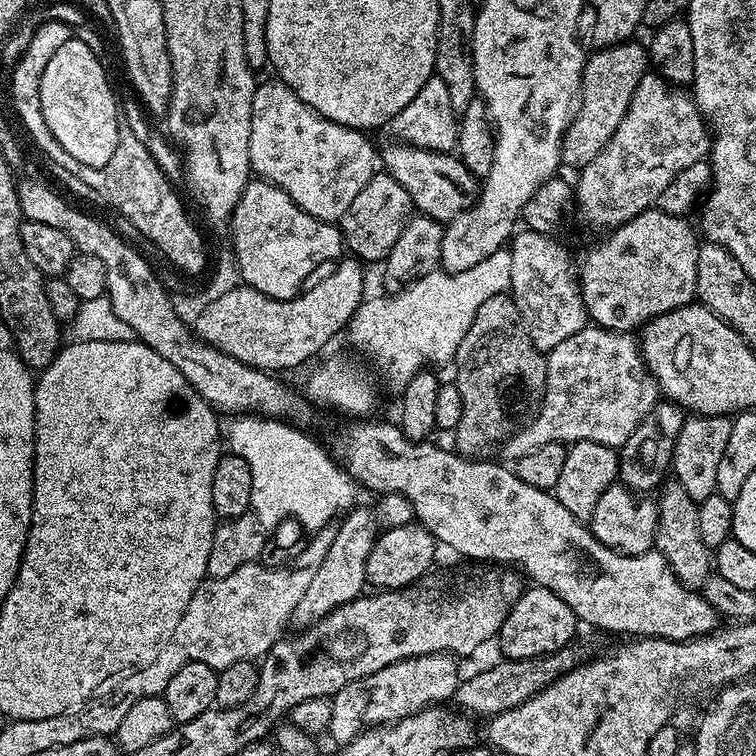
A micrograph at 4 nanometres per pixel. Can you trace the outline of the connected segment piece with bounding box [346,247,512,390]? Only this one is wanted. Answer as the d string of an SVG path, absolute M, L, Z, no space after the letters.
M507 247L499 248L490 254L490 258L486 258L486 262L478 262L478 266L470 266L470 270L437 270L426 274L426 278L418 278L418 282L406 286L401 292L369 295L353 314L346 329L346 337L358 351L365 352L380 367L380 376L390 387L395 390L404 389L416 374L434 366L430 364L451 365L455 361L458 346L462 346L462 338L466 338L466 330L470 330L470 322L474 322L474 314L478 314L478 306L482 306L486 298L494 298L511 289L511 257Z

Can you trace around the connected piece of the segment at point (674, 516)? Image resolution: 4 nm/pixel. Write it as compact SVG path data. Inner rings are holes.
M675 482L665 483L659 489L660 498L655 501L657 508L657 524L655 534L655 551L666 558L670 570L687 588L699 589L705 577L710 574L710 550L702 542L702 534L698 530L697 501L682 490L682 486Z

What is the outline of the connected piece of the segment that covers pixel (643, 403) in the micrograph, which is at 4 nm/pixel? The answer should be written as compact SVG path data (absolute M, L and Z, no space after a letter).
M589 326L578 330L578 334L570 334L566 342L558 342L558 346L554 346L552 351L547 353L546 359L548 373L544 399L540 401L535 415L527 421L528 428L521 427L503 441L505 461L521 460L526 454L547 444L571 446L578 440L598 442L607 448L619 450L658 403L656 381L644 365L644 358L640 355L640 345L635 335Z

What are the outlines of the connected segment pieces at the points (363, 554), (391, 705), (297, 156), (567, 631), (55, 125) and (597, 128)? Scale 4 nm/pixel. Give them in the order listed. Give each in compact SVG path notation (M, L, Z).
M356 506L335 525L335 530L334 542L330 542L330 550L326 550L322 566L318 566L310 587L306 589L306 594L302 594L302 602L298 602L298 606L292 611L292 620L301 620L301 625L307 626L321 620L326 614L330 614L330 610L358 598L365 591L366 558L370 558L370 550L376 545L377 517L373 509L371 512L368 508Z
M430 652L425 656L410 656L374 670L366 678L358 678L331 697L330 724L327 735L337 740L337 745L348 744L365 728L375 728L381 724L392 724L415 712L429 707L433 702L444 702L455 697L458 675L457 657L447 652Z
M273 82L273 84L261 83L257 87L254 94L254 102L252 103L252 117L250 118L250 162L252 163L253 173L259 179L266 180L270 184L276 184L287 196L297 204L306 214L310 214L319 220L329 222L338 222L346 214L346 209L350 207L350 202L354 202L358 190L362 190L362 186L366 186L366 182L370 182L370 178L377 175L378 172L378 150L376 146L372 146L363 131L347 128L341 124L336 124L332 120L326 119L325 116L319 116L310 106L306 106L298 98L298 94L294 94L294 90L290 90L286 85Z
M539 586L525 587L524 593L514 602L514 606L506 614L498 633L500 640L500 656L505 660L533 660L539 656L549 656L569 647L576 636L578 621L574 610L558 598L550 590Z
M73 38L63 43L61 47L50 57L50 62L43 71L41 84L41 104L43 117L47 126L50 126L50 134L58 138L59 145L71 155L78 158L91 168L101 168L114 158L114 150L120 141L120 125L122 117L116 109L116 96L112 93L112 84L108 81L108 72L104 69L101 57L86 45L80 38Z
M625 42L597 47L596 53L589 55L584 61L580 91L578 93L578 107L568 121L568 128L564 131L564 141L560 146L560 158L565 165L569 164L573 170L584 168L614 138L614 130L618 130L618 122L626 114L630 98L650 68L650 57L647 47L642 43Z

